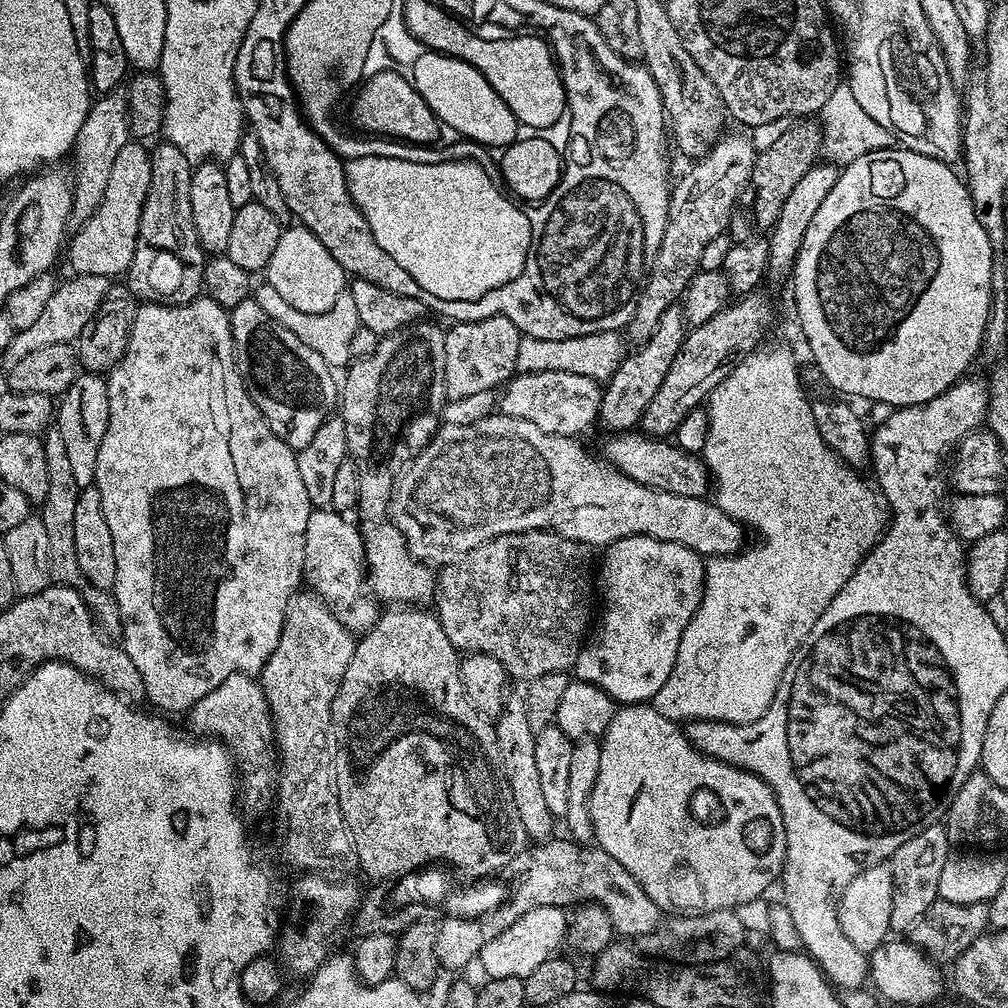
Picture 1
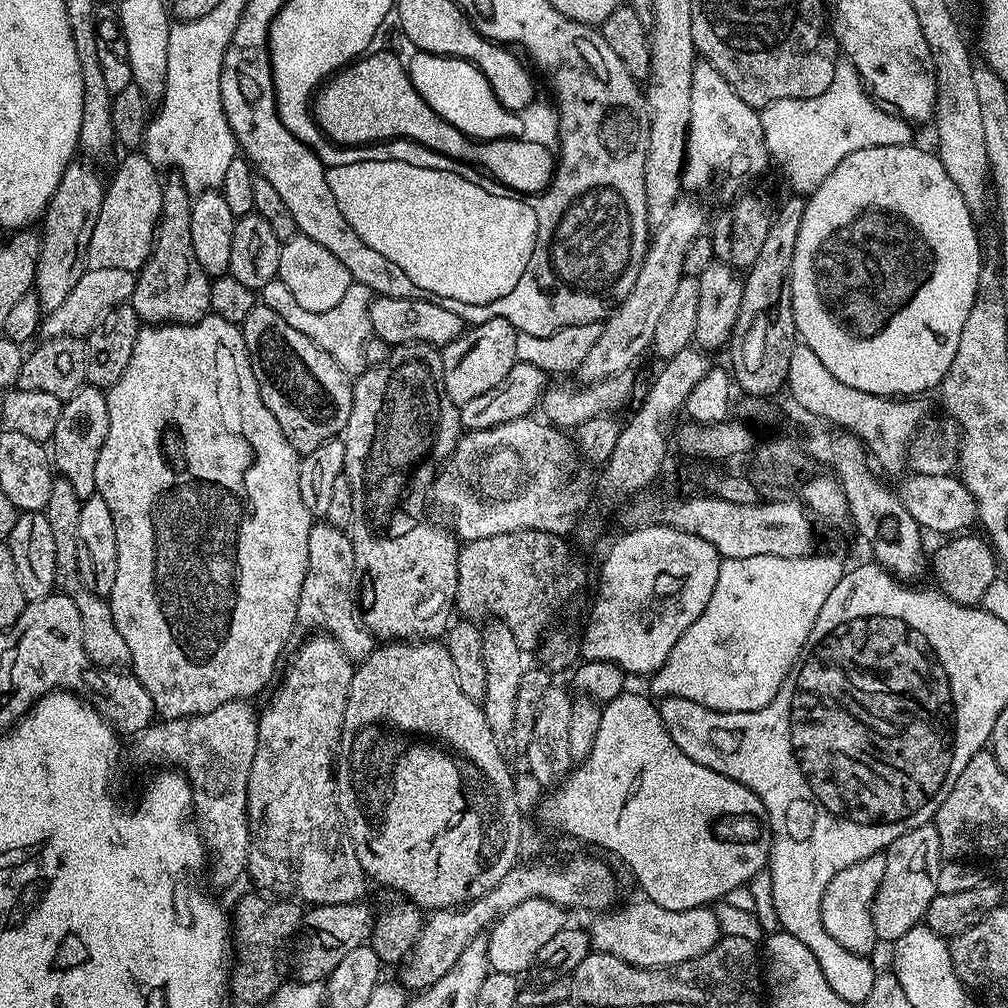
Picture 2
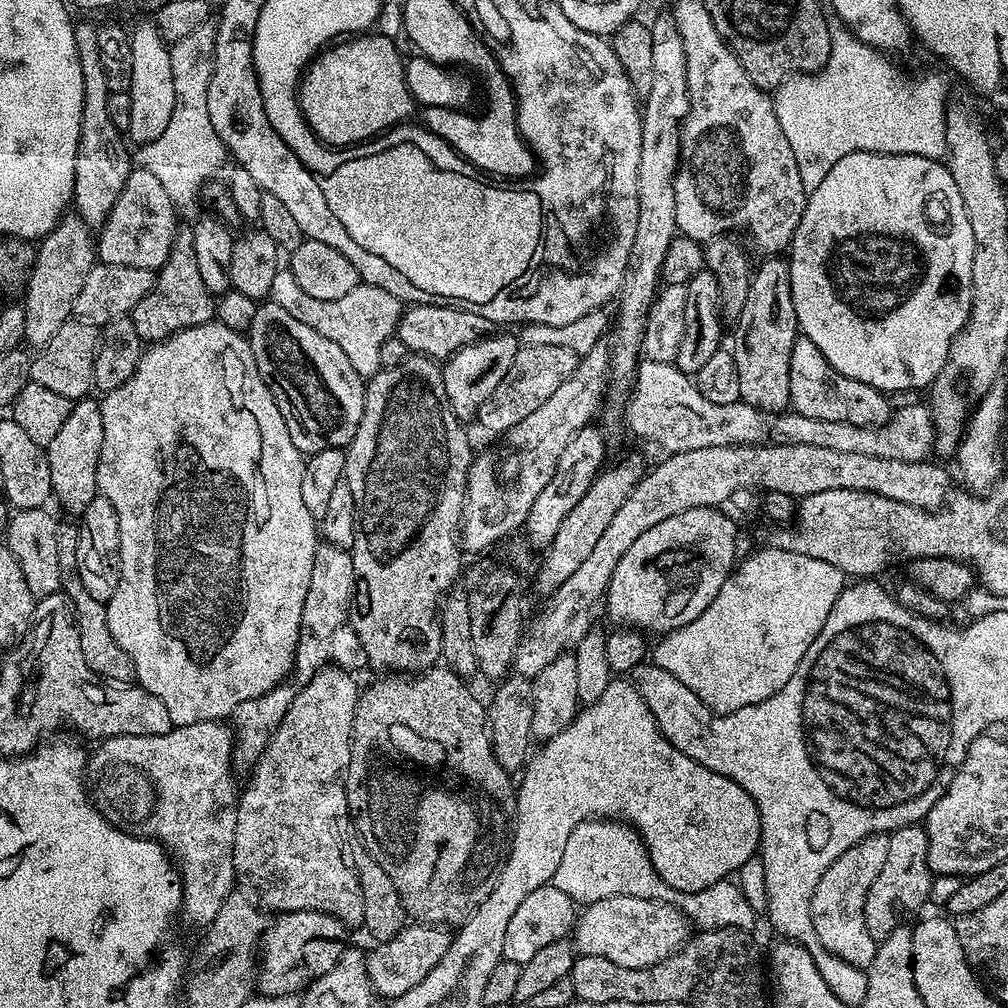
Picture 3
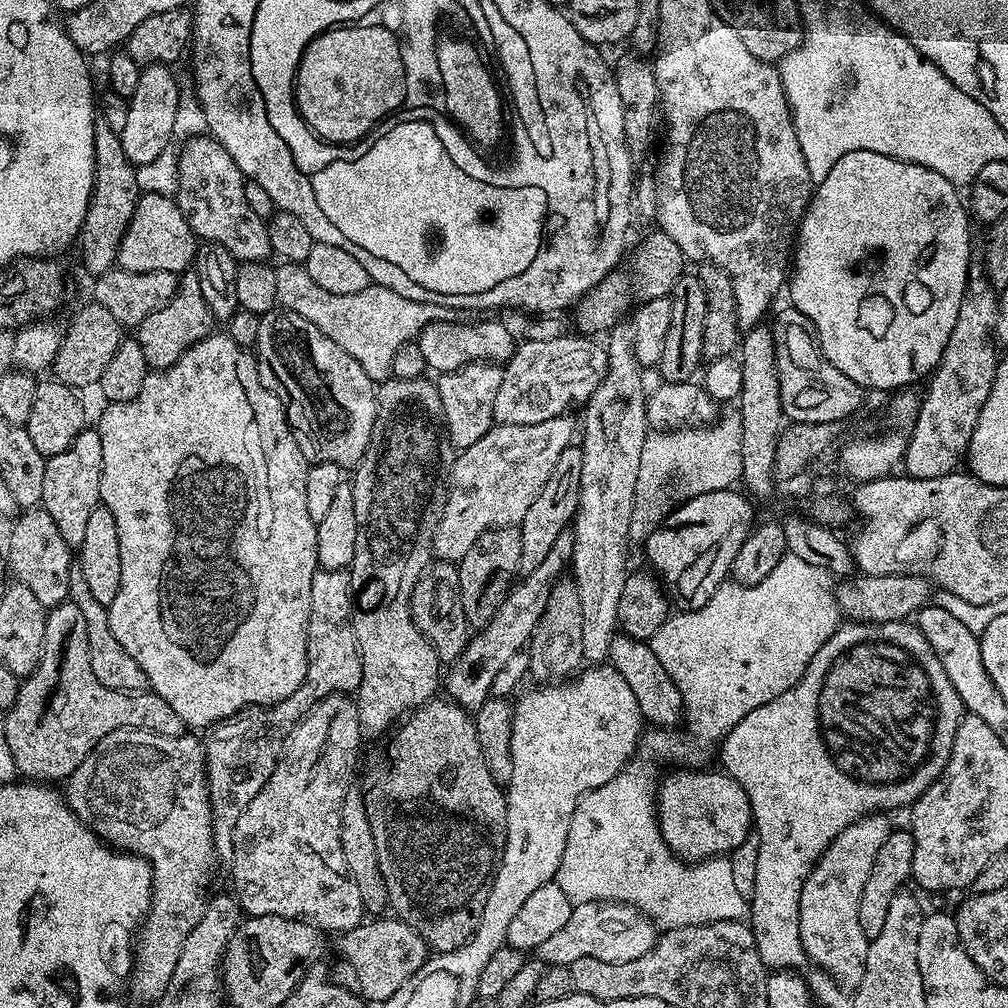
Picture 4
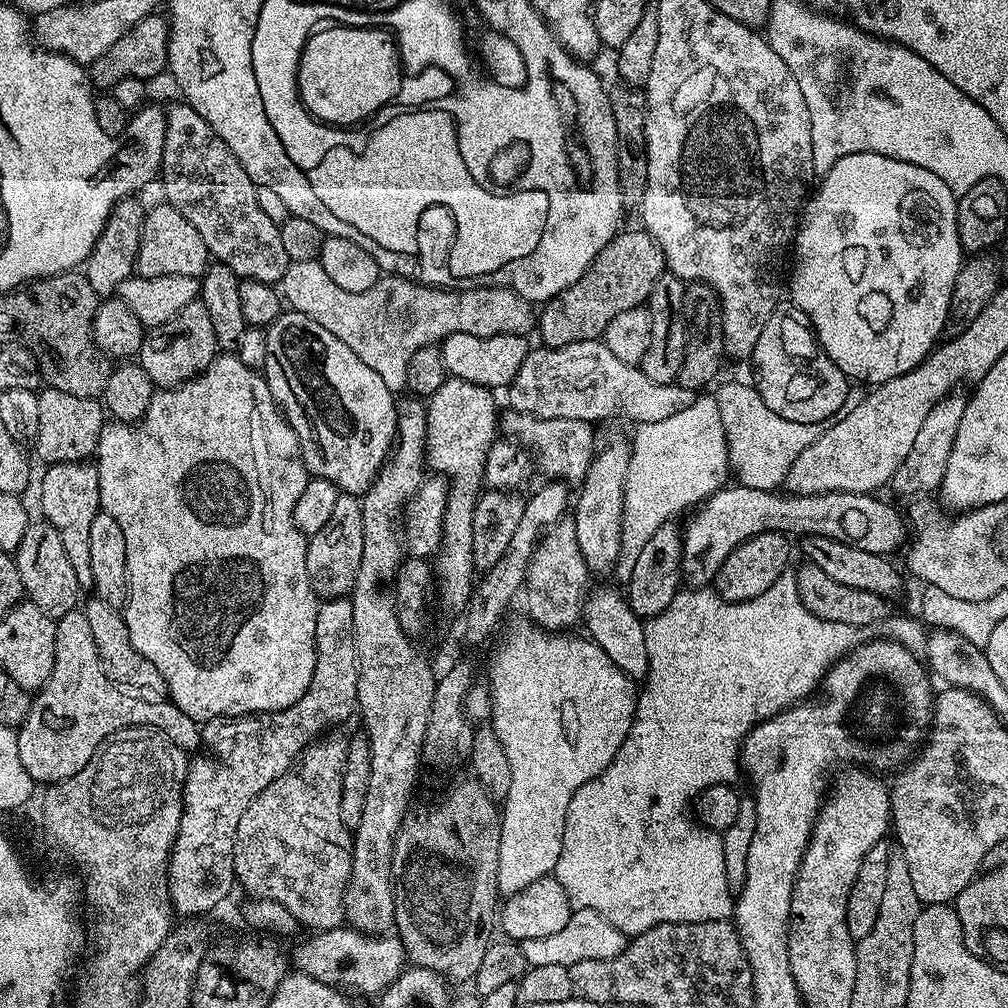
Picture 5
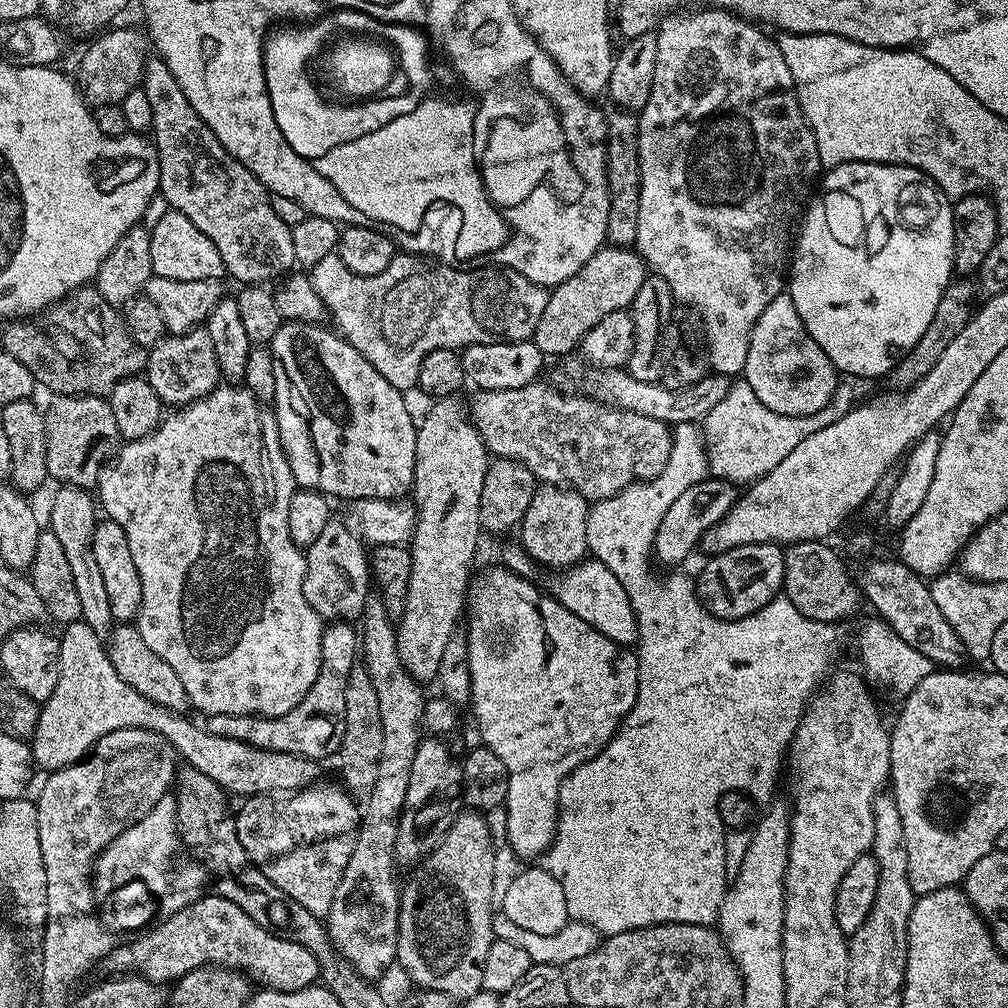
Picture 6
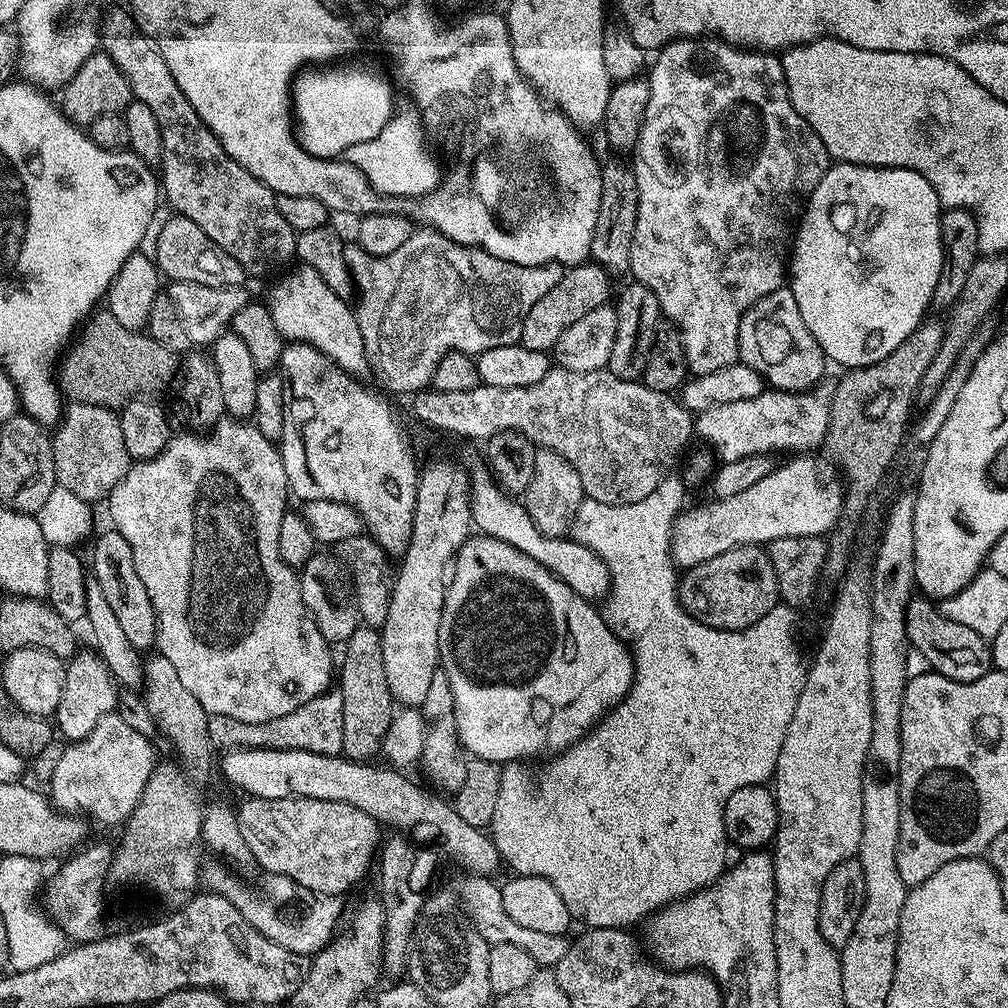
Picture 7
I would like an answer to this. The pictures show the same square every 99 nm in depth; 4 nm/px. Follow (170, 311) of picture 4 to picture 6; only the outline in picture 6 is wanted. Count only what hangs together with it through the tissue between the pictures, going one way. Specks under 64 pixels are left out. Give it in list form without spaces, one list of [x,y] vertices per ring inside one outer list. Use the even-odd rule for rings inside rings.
[[[207,327],[165,335],[153,348],[147,349],[146,378],[150,386],[154,386],[154,394],[158,394],[161,405],[164,406],[193,404],[194,401],[209,396],[215,388],[221,387],[218,358],[214,354],[214,342],[210,339]]]

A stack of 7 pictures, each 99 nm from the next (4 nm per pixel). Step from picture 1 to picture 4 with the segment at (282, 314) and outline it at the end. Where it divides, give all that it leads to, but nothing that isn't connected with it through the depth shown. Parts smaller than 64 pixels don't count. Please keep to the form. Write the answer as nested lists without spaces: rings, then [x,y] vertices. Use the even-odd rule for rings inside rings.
[[[281,263],[276,268],[276,277],[277,305],[285,312],[298,314],[298,318],[306,318],[306,322],[314,322],[330,342],[338,342],[338,346],[366,370],[373,382],[383,382],[392,376],[394,354],[400,346],[415,341],[427,324],[451,320],[454,316],[453,309],[402,298],[402,294],[381,284],[369,283],[368,288],[358,290],[358,294],[330,294],[330,290],[322,290],[322,286],[310,278],[303,264]]]

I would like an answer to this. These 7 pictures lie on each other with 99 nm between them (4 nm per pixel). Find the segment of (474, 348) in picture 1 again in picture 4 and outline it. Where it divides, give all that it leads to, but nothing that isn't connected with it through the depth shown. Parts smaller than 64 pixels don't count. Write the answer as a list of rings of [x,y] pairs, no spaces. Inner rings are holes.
[[[473,362],[453,372],[445,372],[435,381],[438,398],[442,398],[448,437],[452,439],[457,449],[469,448],[492,428],[494,398],[498,394],[498,386],[502,386],[503,373],[504,369],[501,365]]]

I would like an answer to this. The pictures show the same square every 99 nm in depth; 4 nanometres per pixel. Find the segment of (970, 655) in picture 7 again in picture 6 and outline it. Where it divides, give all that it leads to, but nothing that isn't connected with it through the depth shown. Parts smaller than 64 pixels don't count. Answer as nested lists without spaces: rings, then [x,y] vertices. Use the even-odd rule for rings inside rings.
[[[899,558],[893,560],[872,560],[860,572],[858,587],[863,599],[876,607],[875,615],[884,620],[902,638],[910,642],[916,650],[926,654],[933,665],[943,666],[948,670],[956,670],[966,660],[966,651],[962,638],[954,632],[954,626],[942,618],[942,610],[938,610],[932,597],[931,587],[921,577],[906,567]]]

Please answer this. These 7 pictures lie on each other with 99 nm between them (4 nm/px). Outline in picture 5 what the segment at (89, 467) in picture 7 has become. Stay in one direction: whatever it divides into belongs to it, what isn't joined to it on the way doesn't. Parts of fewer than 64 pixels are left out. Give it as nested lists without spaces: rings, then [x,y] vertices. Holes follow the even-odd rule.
[[[45,387],[38,395],[38,409],[39,425],[34,439],[37,461],[44,460],[45,465],[61,464],[67,460],[88,458],[95,453],[100,432],[106,423],[106,412],[99,399],[75,396],[57,388]]]

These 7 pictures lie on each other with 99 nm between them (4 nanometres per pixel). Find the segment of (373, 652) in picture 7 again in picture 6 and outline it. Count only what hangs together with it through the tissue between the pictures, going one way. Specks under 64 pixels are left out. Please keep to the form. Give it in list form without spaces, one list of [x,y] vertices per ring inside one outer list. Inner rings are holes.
[[[357,666],[350,670],[350,678],[346,680],[346,731],[342,734],[342,742],[338,753],[341,776],[339,779],[349,796],[366,798],[371,794],[374,790],[374,782],[378,782],[378,762],[381,758],[382,713],[378,711],[378,693],[374,691],[374,682],[370,682],[367,667]]]

